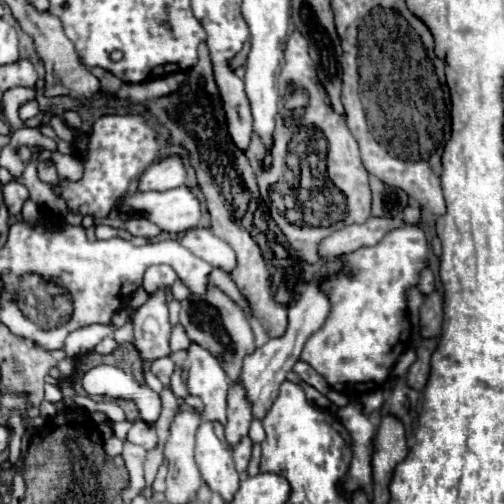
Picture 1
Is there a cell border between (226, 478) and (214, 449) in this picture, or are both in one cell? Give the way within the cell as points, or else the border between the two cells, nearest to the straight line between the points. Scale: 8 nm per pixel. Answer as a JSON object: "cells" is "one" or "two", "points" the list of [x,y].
{"cells":"one","points":[[218,463]]}

